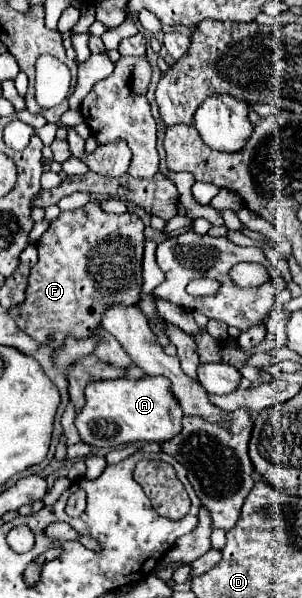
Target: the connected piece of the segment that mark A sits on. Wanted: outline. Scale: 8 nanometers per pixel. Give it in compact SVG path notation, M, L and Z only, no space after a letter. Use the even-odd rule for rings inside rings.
M143 377L137 381L91 381L85 387L85 405L75 417L83 443L91 447L115 447L135 441L163 443L173 439L181 427L181 405L175 401L171 381L165 377Z

